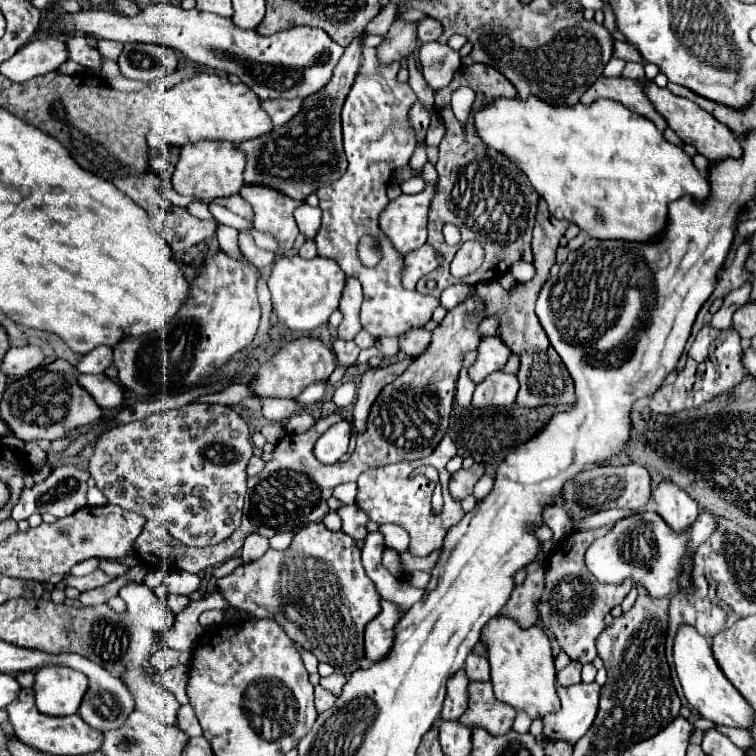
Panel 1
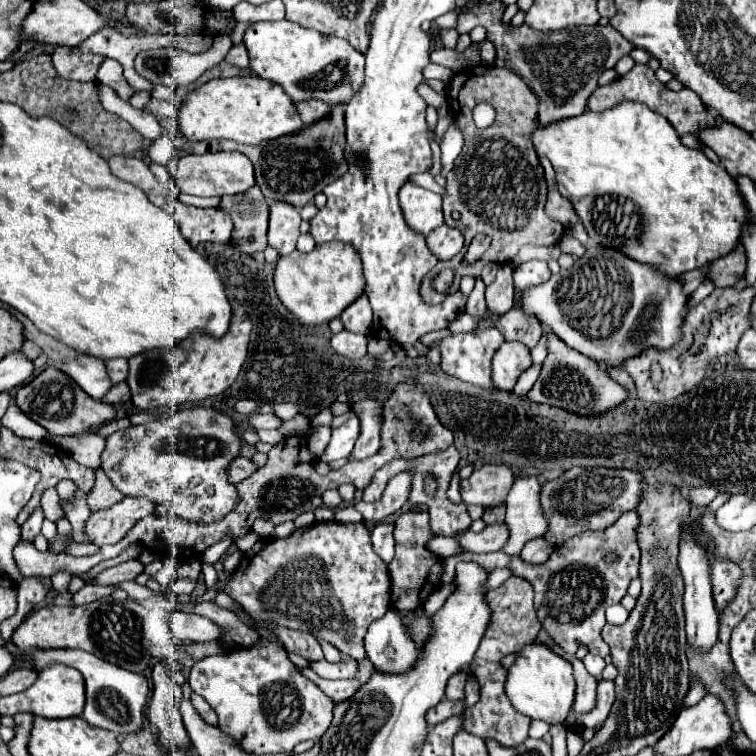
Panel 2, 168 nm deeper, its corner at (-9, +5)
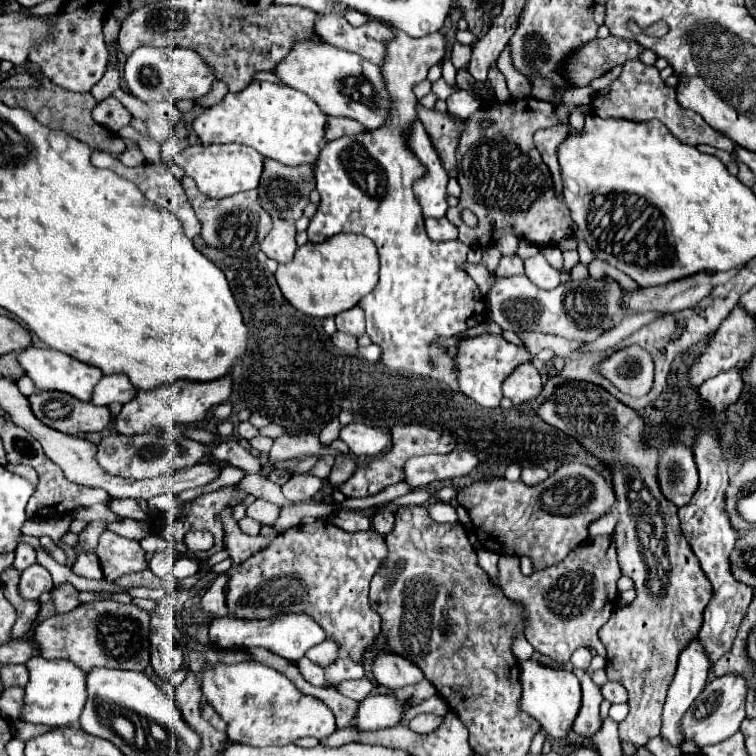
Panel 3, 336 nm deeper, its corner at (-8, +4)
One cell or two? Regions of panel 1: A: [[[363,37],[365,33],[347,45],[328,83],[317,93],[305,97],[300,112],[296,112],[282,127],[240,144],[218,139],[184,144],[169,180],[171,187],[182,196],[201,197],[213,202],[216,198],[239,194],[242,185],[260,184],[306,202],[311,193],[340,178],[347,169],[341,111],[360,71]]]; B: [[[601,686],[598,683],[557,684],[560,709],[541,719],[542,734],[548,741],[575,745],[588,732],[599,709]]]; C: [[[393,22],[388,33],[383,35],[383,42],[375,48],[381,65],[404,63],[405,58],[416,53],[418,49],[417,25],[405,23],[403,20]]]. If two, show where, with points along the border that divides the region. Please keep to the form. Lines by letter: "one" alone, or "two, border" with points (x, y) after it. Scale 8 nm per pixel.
A: two, border (237, 144), (246, 156), (242, 173), (245, 183)
B: one
C: one

